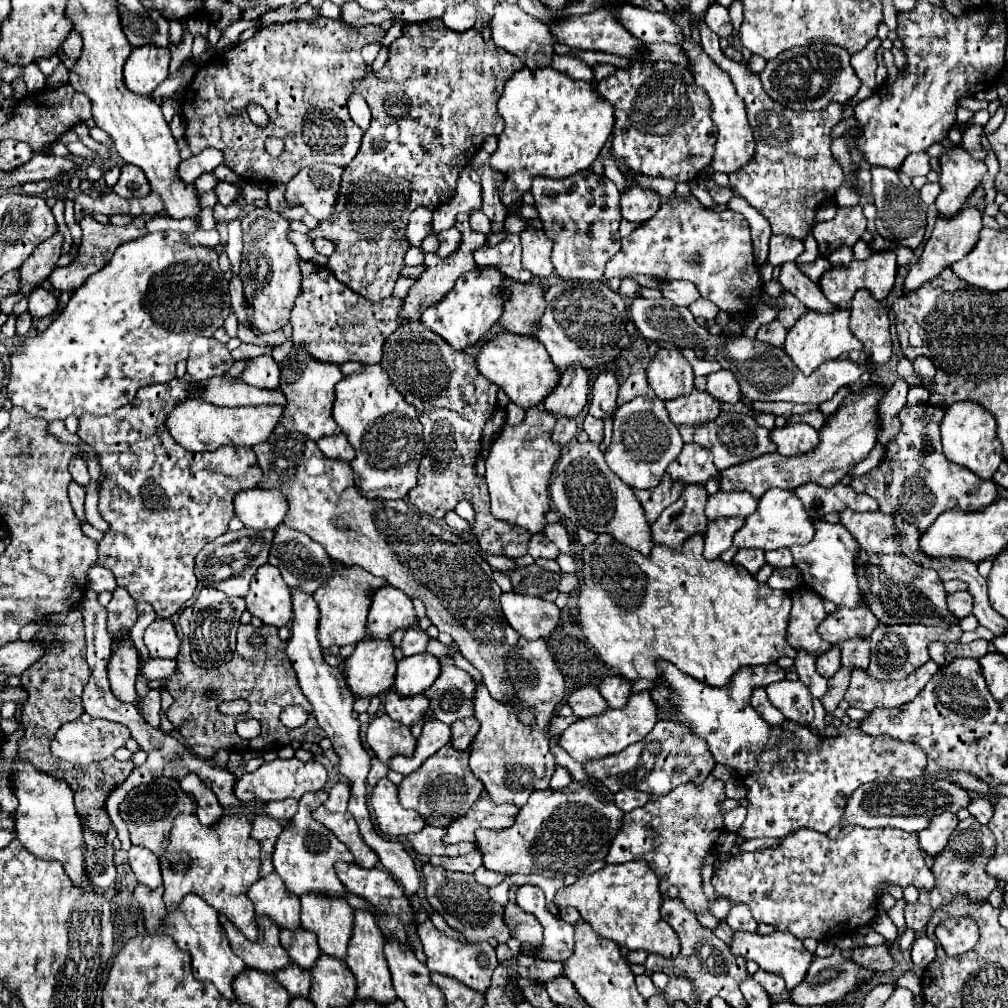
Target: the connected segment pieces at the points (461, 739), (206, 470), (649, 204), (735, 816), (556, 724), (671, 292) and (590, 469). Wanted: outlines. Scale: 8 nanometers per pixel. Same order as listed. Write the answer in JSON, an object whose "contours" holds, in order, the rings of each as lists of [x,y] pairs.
{"contours":[[[[475,717],[459,719],[451,725],[451,743],[457,749],[467,751],[471,747],[471,739],[475,739],[475,731],[479,731],[479,721]]],[[[173,379],[167,385],[151,385],[139,389],[127,407],[121,407],[111,415],[83,415],[77,429],[77,435],[97,451],[101,465],[99,513],[109,523],[109,529],[99,541],[97,563],[113,571],[119,587],[127,589],[135,601],[151,603],[161,619],[173,617],[195,595],[199,583],[193,571],[195,555],[209,541],[215,541],[227,531],[227,523],[235,517],[235,495],[243,489],[255,489],[263,477],[253,449],[219,447],[215,451],[191,453],[171,439],[164,427],[164,420],[177,403],[187,398],[187,379]]],[[[622,163],[619,164],[619,170],[627,180],[629,187],[629,191],[621,197],[623,219],[633,221],[633,223],[643,223],[651,219],[659,209],[660,197],[657,197],[657,193],[653,191],[643,191],[639,185],[635,185],[633,179],[628,176],[632,170]]],[[[741,805],[735,807],[733,811],[727,811],[725,817],[723,817],[723,825],[725,825],[725,829],[731,831],[731,833],[735,833],[735,831],[741,827],[741,823],[745,821],[745,815],[747,815],[747,809],[741,807]]],[[[553,717],[553,719],[551,719],[551,725],[549,725],[551,735],[553,735],[553,733],[563,733],[573,721],[575,721],[575,717]]],[[[665,281],[661,287],[661,293],[663,293],[663,297],[671,299],[675,305],[683,305],[683,307],[689,307],[693,301],[697,301],[701,297],[697,287],[687,281],[671,281],[671,283]]],[[[573,443],[569,451],[559,459],[555,467],[555,475],[551,479],[551,501],[555,509],[563,515],[563,519],[573,521],[579,527],[591,529],[595,533],[607,533],[615,537],[619,543],[639,551],[641,555],[649,555],[653,547],[651,527],[643,515],[641,503],[635,499],[631,487],[627,487],[605,463],[599,445]]]]}

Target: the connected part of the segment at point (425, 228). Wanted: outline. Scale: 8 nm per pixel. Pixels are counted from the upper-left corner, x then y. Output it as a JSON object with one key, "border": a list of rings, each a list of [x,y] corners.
{"border":[[[419,207],[411,213],[411,219],[409,219],[409,225],[407,225],[407,241],[413,245],[413,247],[419,247],[421,241],[433,233],[433,227],[431,227],[431,217],[433,217],[433,211],[427,209],[427,207]]]}

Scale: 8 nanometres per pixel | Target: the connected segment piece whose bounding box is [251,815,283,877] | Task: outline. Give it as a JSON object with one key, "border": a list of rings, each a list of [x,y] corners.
{"border":[[[257,815],[253,821],[251,835],[261,843],[261,877],[267,877],[273,871],[271,855],[273,855],[273,847],[275,847],[275,841],[281,831],[283,831],[283,827],[273,817]]]}

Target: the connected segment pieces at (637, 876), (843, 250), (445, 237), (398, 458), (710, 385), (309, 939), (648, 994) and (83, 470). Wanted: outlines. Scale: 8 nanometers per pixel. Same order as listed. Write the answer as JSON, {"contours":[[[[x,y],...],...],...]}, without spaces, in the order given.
{"contours":[[[[627,861],[627,863],[619,863],[619,865],[607,865],[607,867],[591,873],[591,875],[583,875],[573,885],[559,889],[557,895],[555,895],[555,899],[553,899],[553,903],[559,909],[575,907],[581,913],[583,921],[587,921],[601,937],[611,939],[617,945],[625,947],[625,949],[645,949],[647,953],[657,953],[657,955],[663,955],[663,957],[675,957],[675,955],[679,955],[677,933],[673,931],[673,927],[659,913],[663,897],[659,893],[657,875],[643,861]]],[[[839,247],[839,249],[835,249],[835,251],[829,255],[829,263],[831,263],[833,267],[847,265],[851,259],[853,259],[853,251],[851,251],[851,247]]],[[[451,227],[451,229],[447,229],[447,231],[441,231],[439,235],[439,251],[437,251],[437,255],[439,257],[447,257],[447,255],[451,255],[453,251],[457,251],[457,247],[461,245],[461,235],[459,235],[459,231],[455,229],[455,227]]],[[[367,365],[361,373],[347,375],[337,383],[333,419],[357,453],[357,459],[351,461],[351,469],[363,497],[403,499],[415,487],[423,453],[423,427],[415,407],[403,401],[403,395],[393,387],[381,365]]],[[[717,371],[707,375],[707,393],[719,401],[719,403],[729,403],[735,405],[741,399],[739,393],[739,383],[735,381],[735,377],[731,375],[731,371]]],[[[281,929],[281,943],[287,949],[293,963],[297,963],[303,969],[311,969],[313,963],[319,959],[319,947],[315,947],[315,935],[309,931],[287,931]]],[[[639,975],[639,977],[637,977],[637,991],[639,991],[645,999],[651,999],[651,997],[655,997],[655,995],[661,995],[661,989],[657,989],[655,983],[651,981],[651,977],[647,977],[647,975]]],[[[79,457],[71,459],[71,467],[69,467],[73,479],[79,483],[79,485],[87,485],[89,483],[89,471],[87,471],[87,463]]]]}

